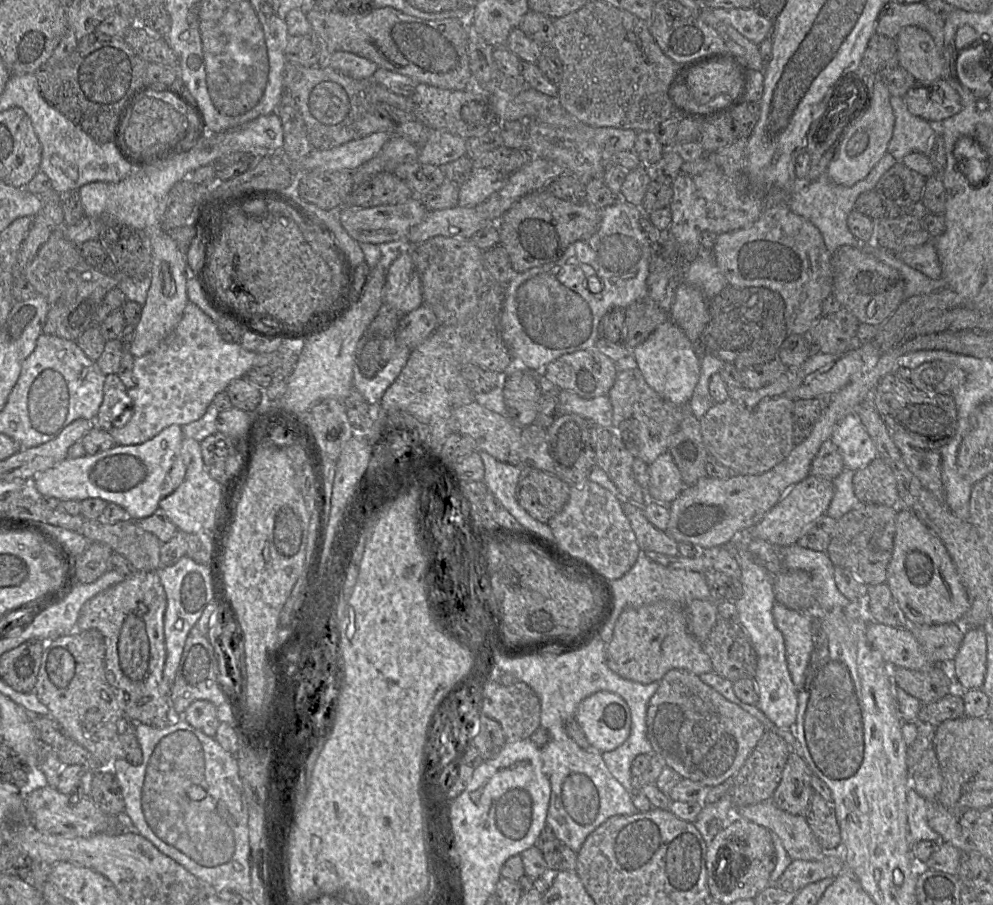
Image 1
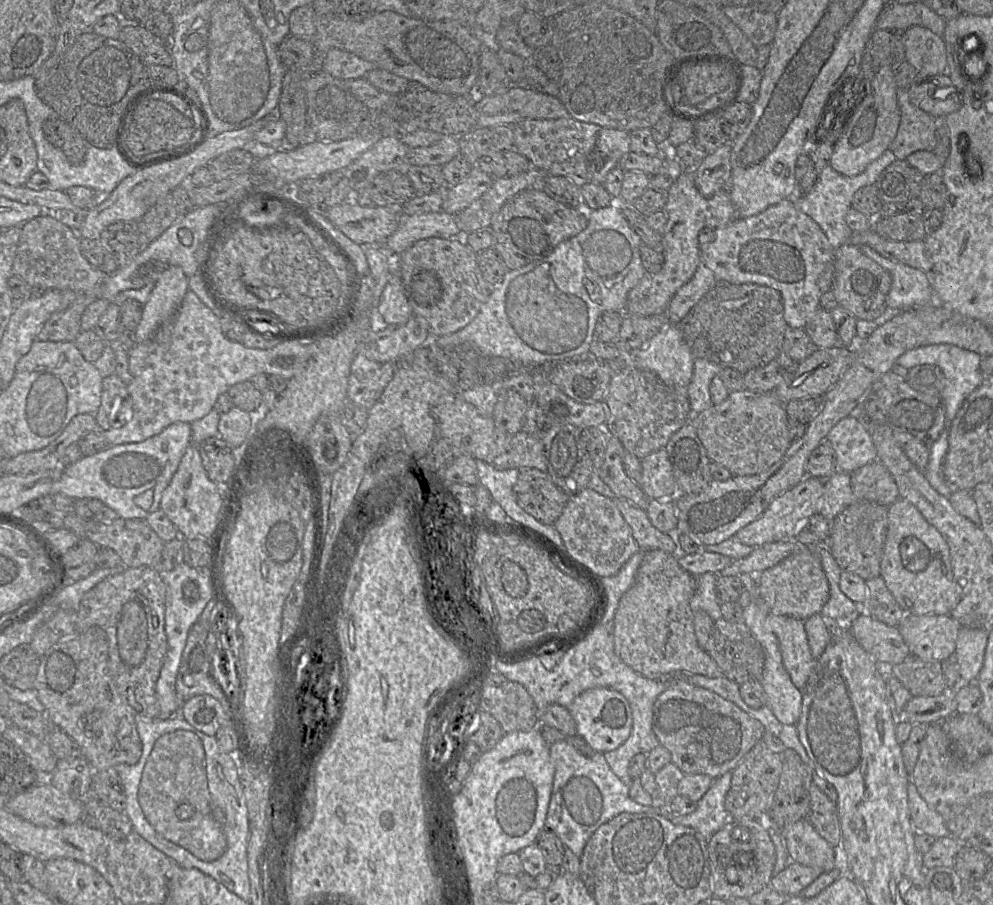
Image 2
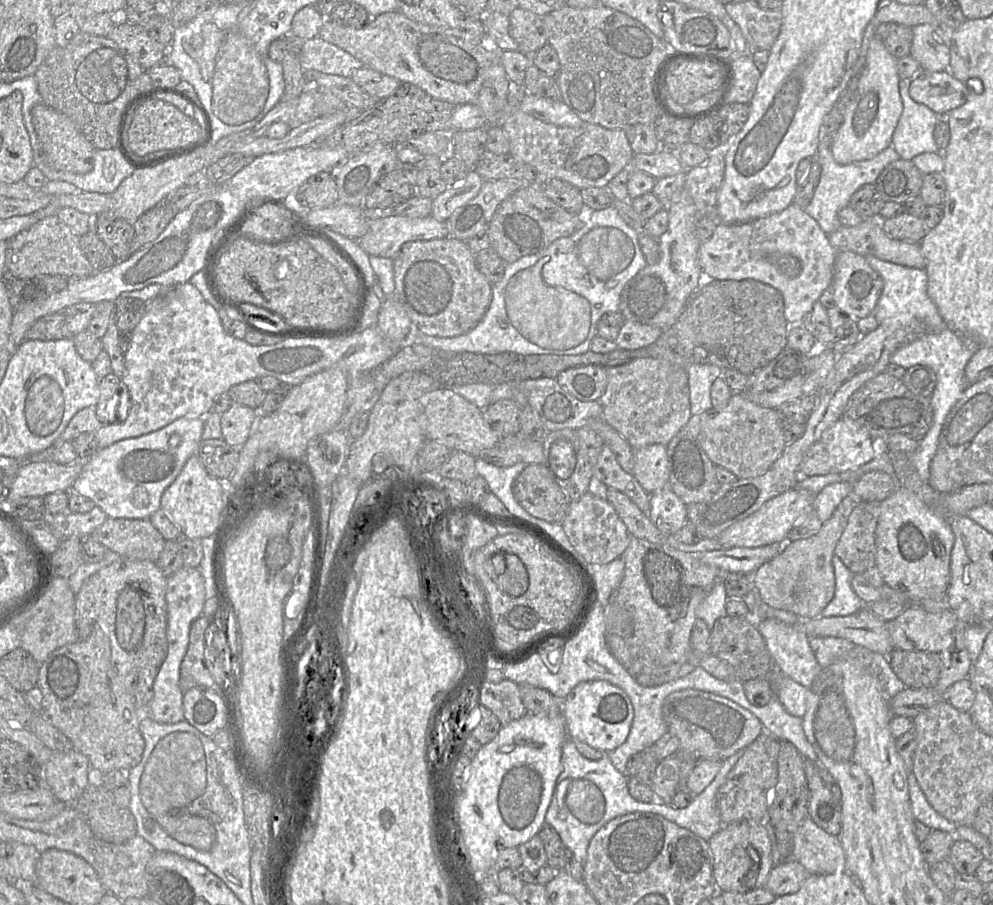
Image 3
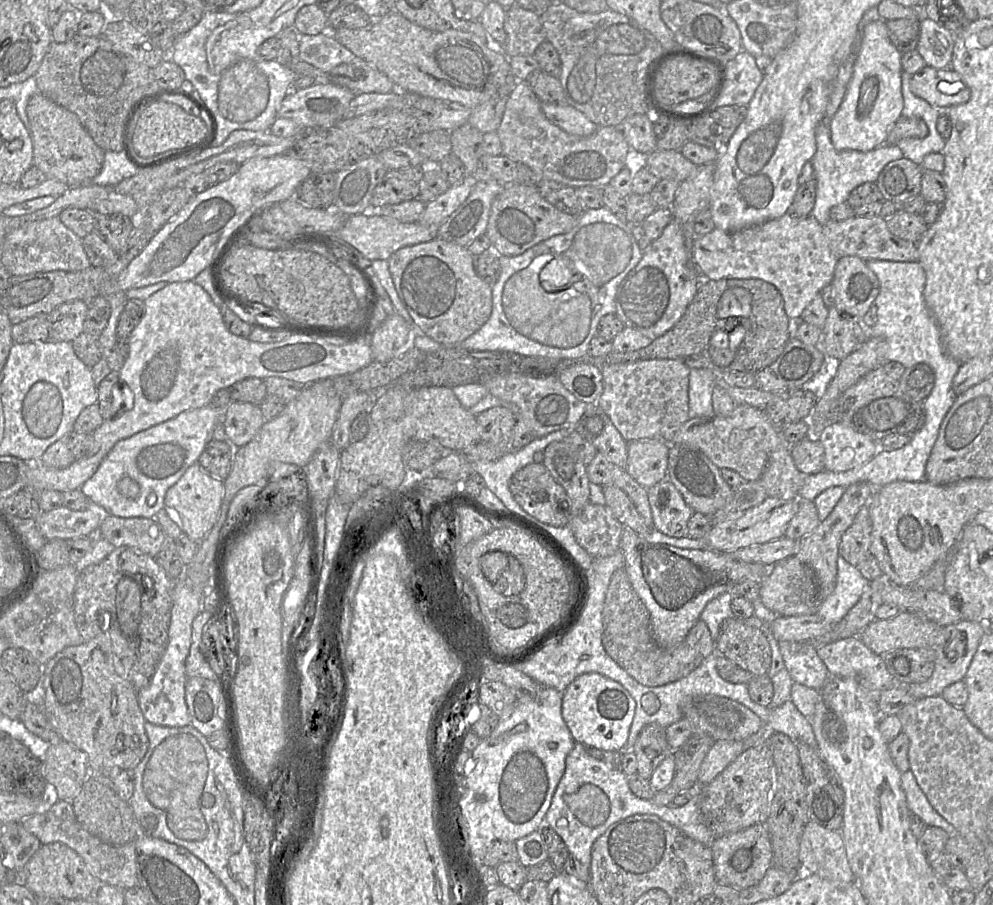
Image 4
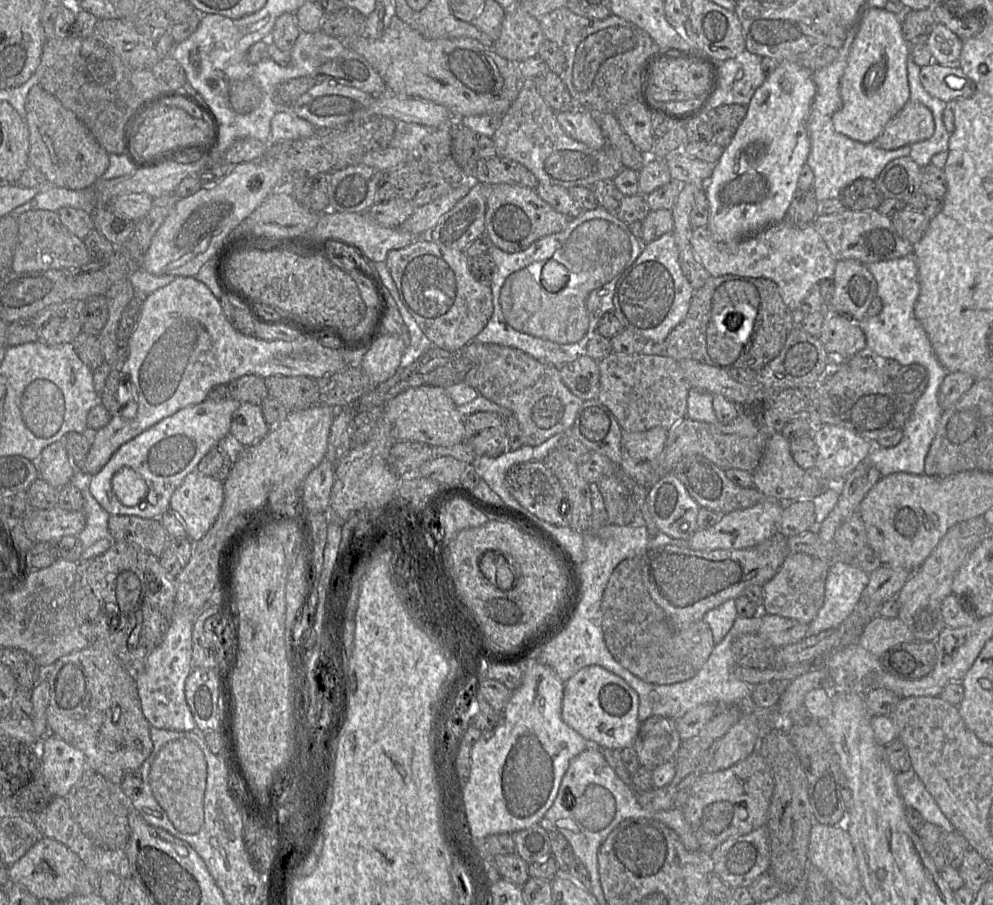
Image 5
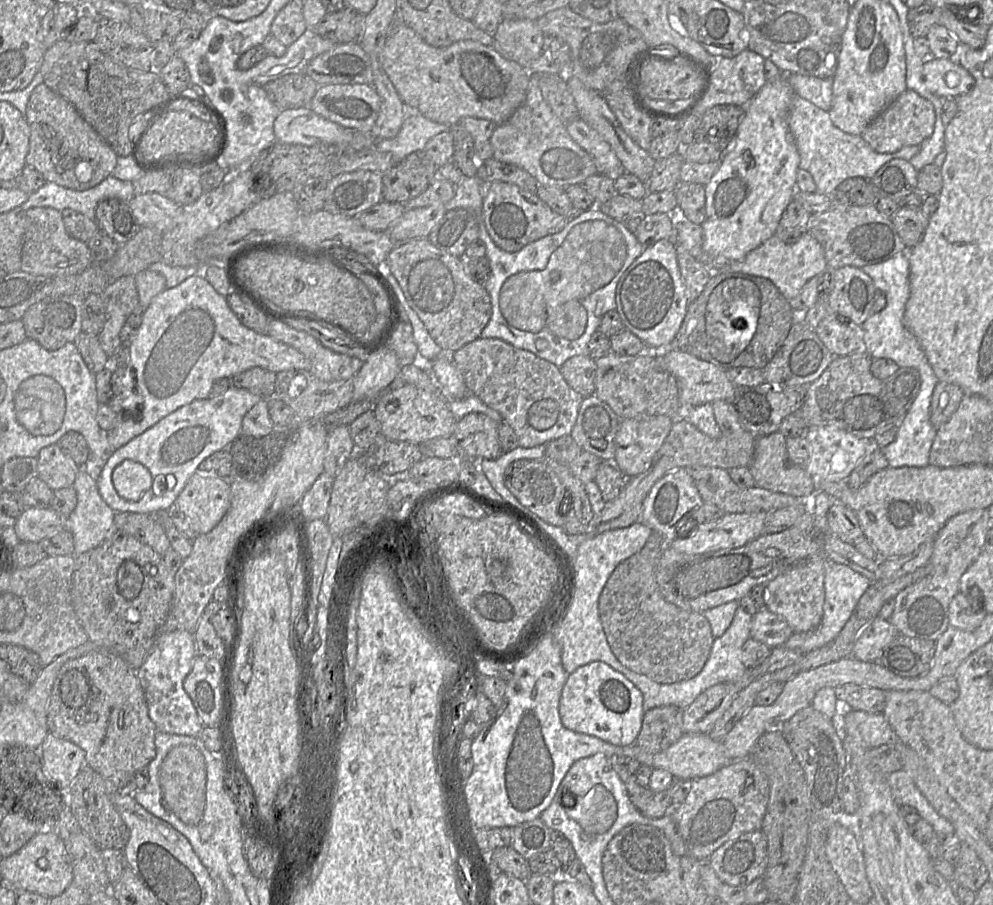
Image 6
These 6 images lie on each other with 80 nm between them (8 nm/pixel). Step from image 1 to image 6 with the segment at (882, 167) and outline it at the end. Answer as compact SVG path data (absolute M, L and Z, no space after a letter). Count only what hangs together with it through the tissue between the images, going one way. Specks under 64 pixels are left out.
M795 95L788 115L788 125L799 156L799 168L808 171L816 184L816 191L832 195L837 186L847 178L862 177L872 180L875 173L888 161L901 158L910 160L920 150L920 145L906 146L894 153L875 152L861 135L851 135L837 128L829 112L808 100Z

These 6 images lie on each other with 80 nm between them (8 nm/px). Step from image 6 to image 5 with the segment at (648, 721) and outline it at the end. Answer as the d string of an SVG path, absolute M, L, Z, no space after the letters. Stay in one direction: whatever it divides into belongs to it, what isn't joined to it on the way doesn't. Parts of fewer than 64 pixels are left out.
M655 715L640 724L633 742L640 766L654 769L667 761L673 761L682 742L675 721Z

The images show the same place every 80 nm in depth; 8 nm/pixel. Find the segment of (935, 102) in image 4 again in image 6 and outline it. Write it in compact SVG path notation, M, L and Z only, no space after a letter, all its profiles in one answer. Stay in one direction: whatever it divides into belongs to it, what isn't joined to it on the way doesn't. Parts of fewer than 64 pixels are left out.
M933 58L924 62L922 78L932 94L946 99L967 94L975 86L973 76L950 59Z

